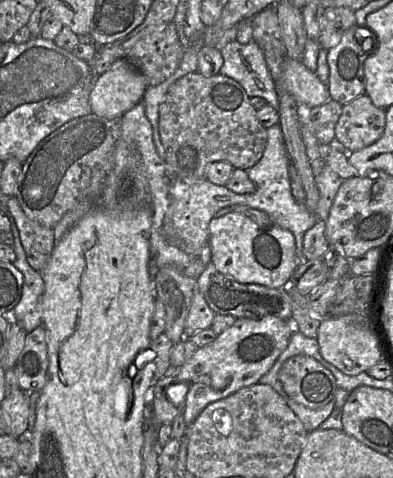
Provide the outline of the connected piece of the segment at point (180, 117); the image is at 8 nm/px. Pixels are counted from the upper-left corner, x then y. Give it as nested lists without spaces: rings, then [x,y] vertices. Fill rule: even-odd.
[[[198,71],[183,76],[169,88],[160,107],[159,133],[166,152],[165,161],[178,174],[191,179],[205,178],[207,165],[215,161],[225,161],[235,169],[248,170],[261,159],[267,145],[267,129],[257,118],[257,110],[245,89],[227,76],[206,77]]]

